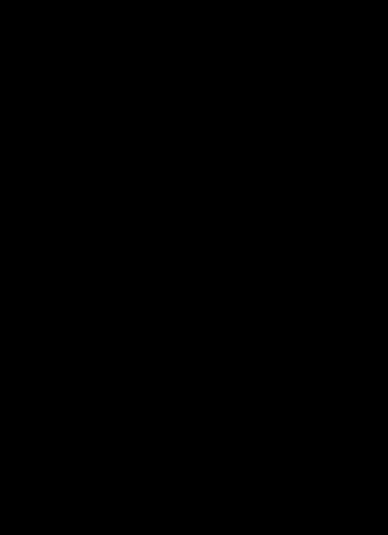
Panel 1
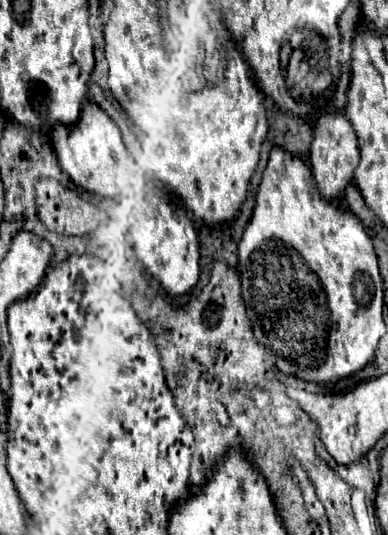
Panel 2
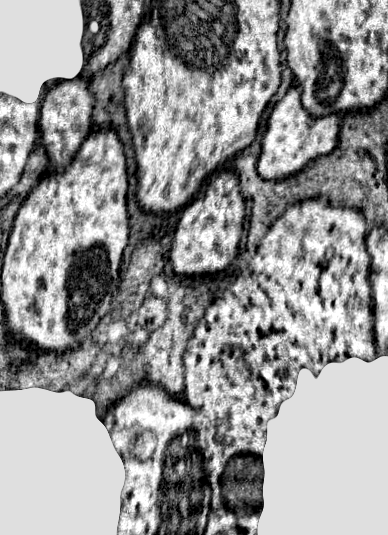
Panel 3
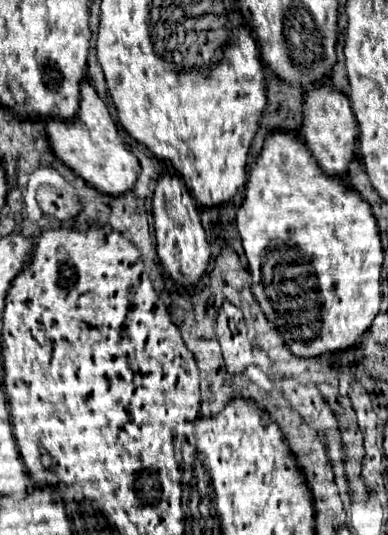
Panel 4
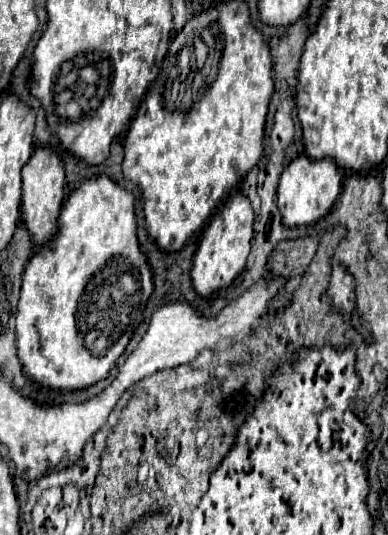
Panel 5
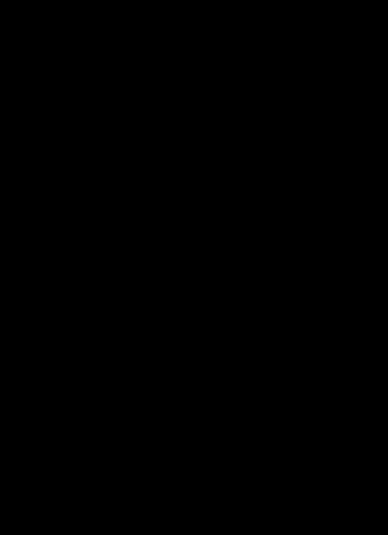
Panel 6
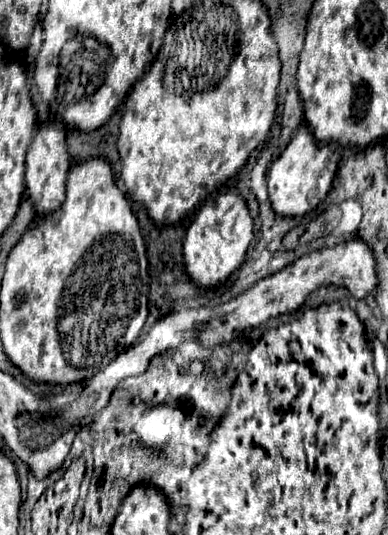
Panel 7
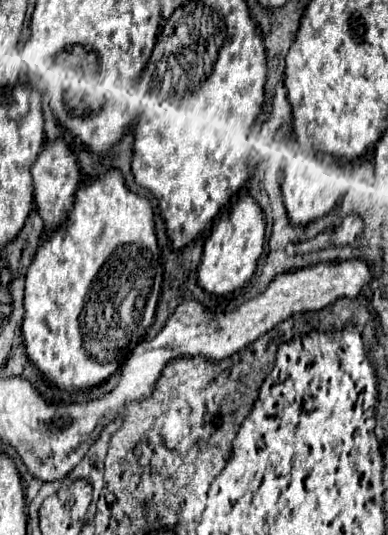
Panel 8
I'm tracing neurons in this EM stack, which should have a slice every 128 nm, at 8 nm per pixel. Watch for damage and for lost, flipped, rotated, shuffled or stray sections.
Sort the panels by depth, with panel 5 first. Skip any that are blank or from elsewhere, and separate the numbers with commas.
5, 8, 7, 2, 4, 3

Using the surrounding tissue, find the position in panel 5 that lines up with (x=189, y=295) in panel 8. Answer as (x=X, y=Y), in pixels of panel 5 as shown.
(x=179, y=291)

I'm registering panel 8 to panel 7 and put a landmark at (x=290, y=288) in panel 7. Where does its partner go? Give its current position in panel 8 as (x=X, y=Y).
(x=302, y=296)

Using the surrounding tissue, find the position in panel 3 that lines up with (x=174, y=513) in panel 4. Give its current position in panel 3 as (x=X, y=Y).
(x=218, y=503)

